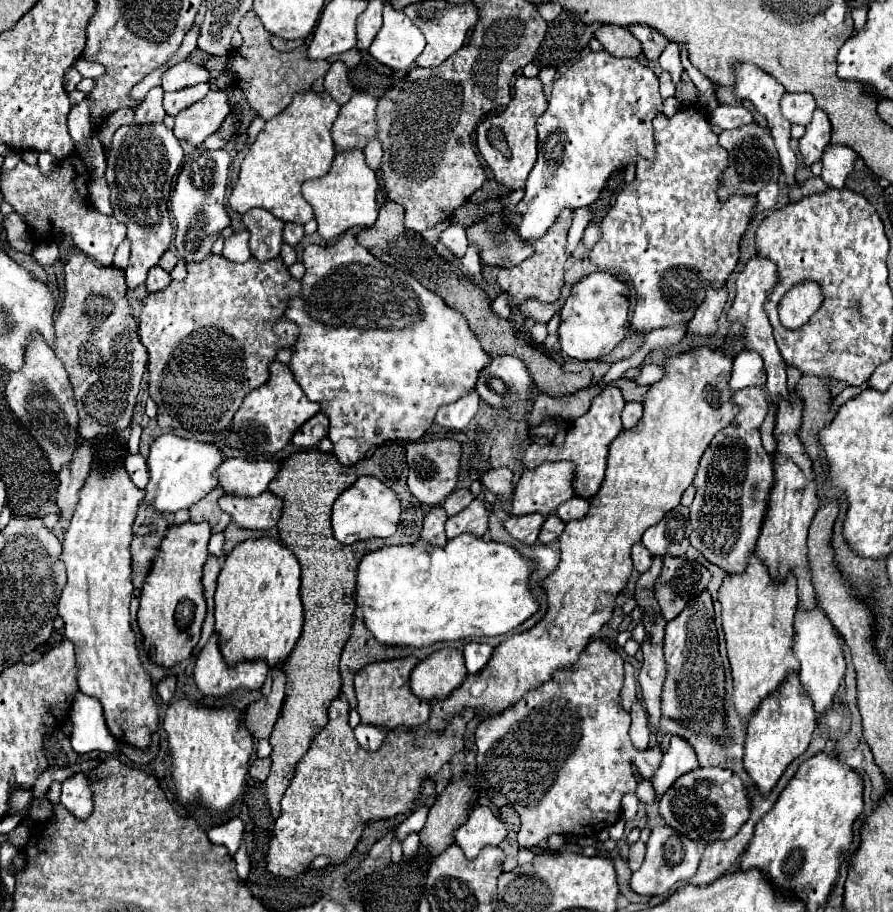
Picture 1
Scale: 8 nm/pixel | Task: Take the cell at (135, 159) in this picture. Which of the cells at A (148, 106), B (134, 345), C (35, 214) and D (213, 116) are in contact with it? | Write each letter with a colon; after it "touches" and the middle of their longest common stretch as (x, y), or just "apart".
A: touches (148, 124)
B: touches (125, 280)
C: touches (122, 224)
D: touches (174, 135)

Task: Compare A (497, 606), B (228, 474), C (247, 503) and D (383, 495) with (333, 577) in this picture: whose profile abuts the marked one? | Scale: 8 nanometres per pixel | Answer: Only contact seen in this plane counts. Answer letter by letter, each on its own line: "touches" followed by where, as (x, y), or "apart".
A: touches (369, 552)
B: touches (275, 476)
C: touches (282, 505)
D: touches (369, 538)

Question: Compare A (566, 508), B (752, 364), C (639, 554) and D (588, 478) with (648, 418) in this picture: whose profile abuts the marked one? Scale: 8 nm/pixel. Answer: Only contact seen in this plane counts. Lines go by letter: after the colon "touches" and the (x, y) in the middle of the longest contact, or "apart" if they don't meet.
A: touches (584, 515)
B: touches (729, 377)
C: touches (630, 554)
D: touches (606, 463)

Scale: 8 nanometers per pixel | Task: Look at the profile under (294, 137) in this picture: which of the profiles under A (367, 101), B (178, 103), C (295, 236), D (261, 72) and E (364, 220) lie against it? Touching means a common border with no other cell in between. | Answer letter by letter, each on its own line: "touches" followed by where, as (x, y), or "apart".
A: touches (331, 128)
B: apart
C: touches (294, 222)
D: touches (288, 103)
E: touches (312, 179)

